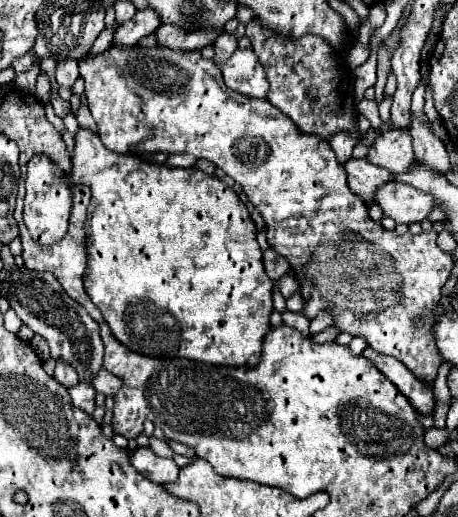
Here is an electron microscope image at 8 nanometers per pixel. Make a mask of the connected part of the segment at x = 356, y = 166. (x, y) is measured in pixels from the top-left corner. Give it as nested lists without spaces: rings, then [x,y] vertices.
[[[350,159],[344,167],[348,173],[348,185],[350,185],[352,193],[362,197],[362,201],[366,201],[366,203],[374,201],[374,193],[382,185],[386,185],[392,177],[390,171],[370,165],[366,159]]]

